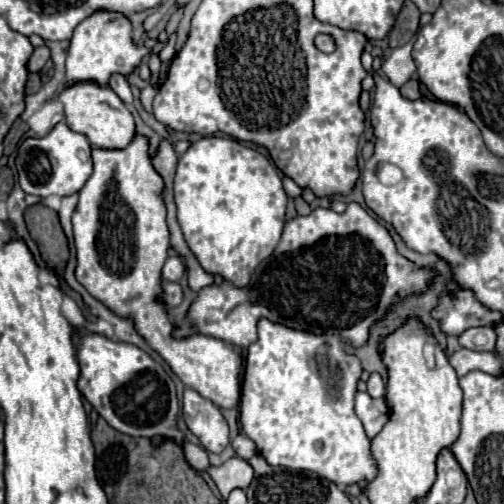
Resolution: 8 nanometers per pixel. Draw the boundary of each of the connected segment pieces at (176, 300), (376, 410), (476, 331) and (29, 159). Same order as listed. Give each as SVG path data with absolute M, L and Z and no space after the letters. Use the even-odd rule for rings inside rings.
M164 282L164 294L162 294L166 306L178 306L184 300L184 292L182 286L178 282Z
M366 392L356 394L356 416L364 424L368 438L374 438L388 420L388 408L384 398L370 398Z
M474 326L470 330L464 330L458 336L460 346L470 348L470 350L490 350L494 352L494 342L496 342L496 334L490 326Z
M58 122L46 136L36 138L28 136L18 146L16 156L16 170L20 178L20 186L26 194L40 196L42 200L58 194L58 196L72 196L82 190L86 180L92 174L92 158L90 158L90 144L84 134L78 134L66 126L66 122Z

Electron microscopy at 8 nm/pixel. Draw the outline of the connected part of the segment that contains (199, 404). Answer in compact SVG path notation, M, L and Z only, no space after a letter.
M186 388L182 398L184 424L186 428L202 442L208 452L222 452L228 444L228 424L220 412L220 408L202 398L196 390Z

